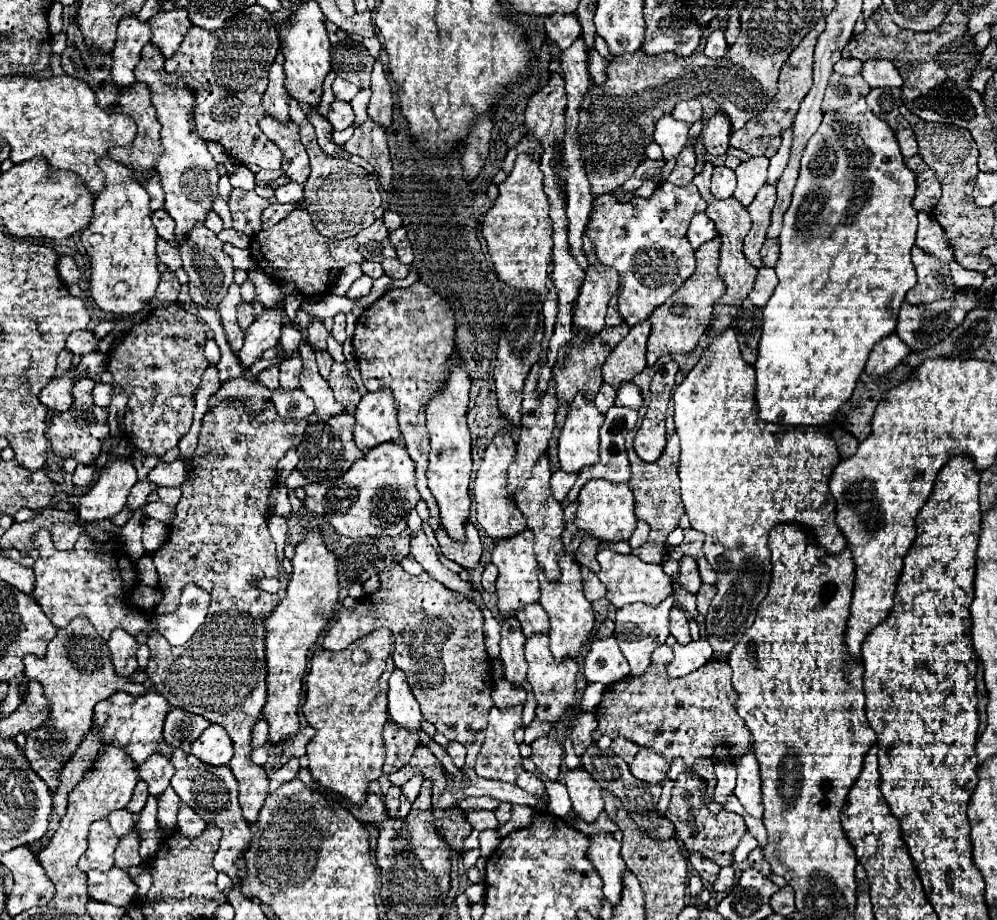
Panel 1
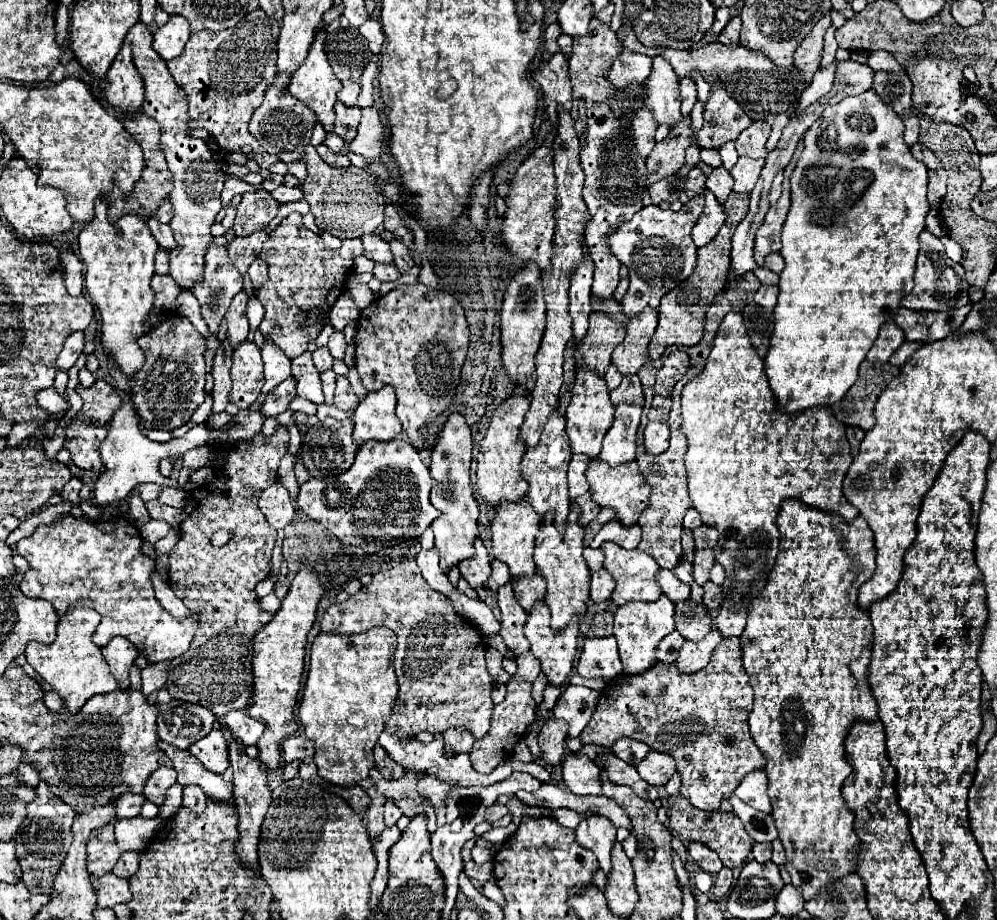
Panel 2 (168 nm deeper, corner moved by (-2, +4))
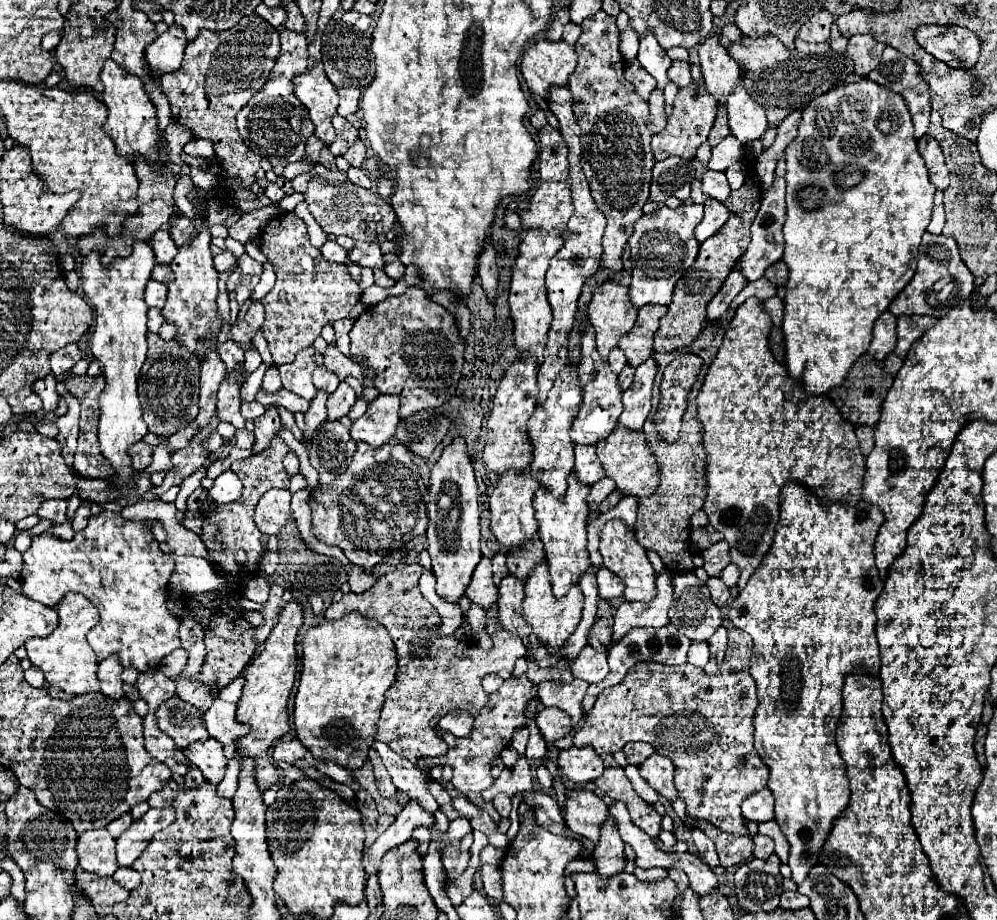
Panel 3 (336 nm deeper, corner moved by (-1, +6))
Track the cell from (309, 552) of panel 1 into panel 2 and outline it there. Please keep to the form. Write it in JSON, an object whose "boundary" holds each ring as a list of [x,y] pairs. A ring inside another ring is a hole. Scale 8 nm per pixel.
{"boundary":[[[303,562],[291,582],[287,596],[283,598],[279,612],[255,636],[255,648],[253,648],[255,688],[253,688],[253,704],[249,706],[249,714],[265,724],[265,732],[257,742],[257,748],[259,748],[259,760],[267,764],[267,768],[271,770],[279,768],[281,764],[283,740],[289,734],[297,732],[293,710],[297,704],[297,694],[303,676],[305,644],[307,644],[307,634],[315,624],[317,604],[323,596],[325,596],[325,586],[321,584],[319,574],[311,568],[309,562]]]}

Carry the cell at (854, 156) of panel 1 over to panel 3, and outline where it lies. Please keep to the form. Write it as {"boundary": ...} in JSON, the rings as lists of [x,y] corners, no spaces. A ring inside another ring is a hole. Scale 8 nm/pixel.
{"boundary":[[[862,78],[862,82],[854,82],[850,86],[836,86],[822,96],[808,102],[802,108],[802,118],[798,124],[798,136],[786,148],[786,224],[784,224],[784,262],[788,264],[790,278],[786,284],[786,298],[784,298],[784,340],[786,340],[786,368],[788,374],[796,380],[804,382],[806,392],[810,394],[826,394],[834,386],[842,384],[850,366],[864,354],[872,340],[872,326],[876,318],[888,310],[890,302],[904,290],[904,286],[912,280],[916,262],[918,262],[918,248],[920,238],[926,232],[926,226],[932,220],[934,208],[934,184],[928,178],[928,170],[924,166],[924,158],[918,154],[914,126],[906,102],[900,94],[886,90],[884,86],[872,82],[870,78]]]}

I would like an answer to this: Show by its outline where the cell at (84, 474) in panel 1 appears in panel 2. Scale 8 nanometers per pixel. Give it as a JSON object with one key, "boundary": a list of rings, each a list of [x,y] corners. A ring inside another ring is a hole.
{"boundary":[[[71,478],[67,484],[65,484],[65,488],[63,488],[63,492],[61,492],[61,496],[65,498],[65,500],[69,500],[69,502],[73,502],[73,504],[79,504],[79,490],[83,488],[83,482],[81,482],[81,478]]]}

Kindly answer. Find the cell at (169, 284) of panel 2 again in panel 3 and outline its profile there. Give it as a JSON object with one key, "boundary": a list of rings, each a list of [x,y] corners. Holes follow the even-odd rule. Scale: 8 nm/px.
{"boundary":[[[148,280],[146,292],[144,292],[144,302],[146,302],[150,308],[152,308],[152,306],[162,308],[164,302],[166,302],[166,292],[168,292],[166,284],[156,282],[156,280]]]}

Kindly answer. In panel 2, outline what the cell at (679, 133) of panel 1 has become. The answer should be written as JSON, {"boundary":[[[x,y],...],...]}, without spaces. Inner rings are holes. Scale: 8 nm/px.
{"boundary":[[[661,56],[653,60],[653,70],[647,78],[647,86],[649,90],[647,90],[645,108],[649,108],[657,124],[665,124],[669,126],[669,130],[675,128],[675,124],[679,124],[681,120],[679,82],[671,64]]]}

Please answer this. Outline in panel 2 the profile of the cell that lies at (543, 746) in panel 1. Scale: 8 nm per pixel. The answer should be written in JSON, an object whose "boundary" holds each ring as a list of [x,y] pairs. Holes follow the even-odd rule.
{"boundary":[[[551,716],[539,730],[539,748],[541,758],[549,766],[557,766],[565,754],[565,740],[567,740],[567,722]]]}

